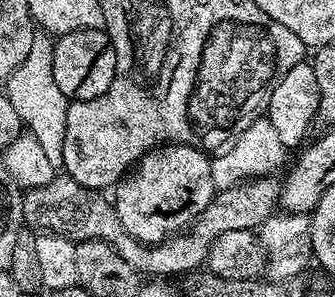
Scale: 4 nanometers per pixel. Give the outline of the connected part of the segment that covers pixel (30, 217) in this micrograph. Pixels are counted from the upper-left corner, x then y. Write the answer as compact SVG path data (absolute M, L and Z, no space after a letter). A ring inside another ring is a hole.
M57 176L50 180L50 184L42 184L42 188L24 190L22 200L23 225L33 226L36 232L51 232L68 238L71 242L109 242L141 276L155 276L160 280L171 279L171 274L191 275L199 271L207 263L208 253L225 232L239 230L255 231L272 214L277 213L280 206L280 188L282 182L279 177L247 178L245 182L234 184L230 188L221 190L212 198L202 213L196 217L191 226L178 234L173 234L167 242L149 244L139 242L126 228L122 228L122 220L118 220L115 205L104 199L105 195L99 190L88 190L78 184L73 178Z

